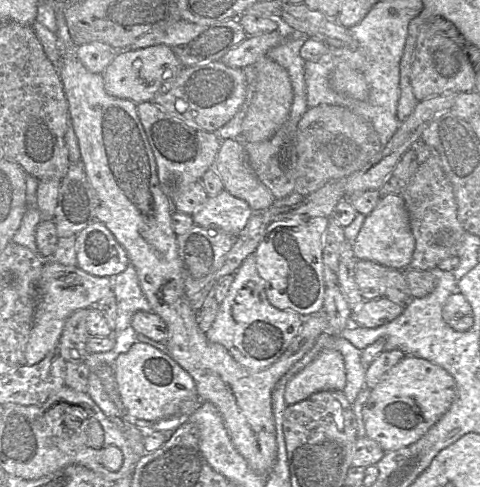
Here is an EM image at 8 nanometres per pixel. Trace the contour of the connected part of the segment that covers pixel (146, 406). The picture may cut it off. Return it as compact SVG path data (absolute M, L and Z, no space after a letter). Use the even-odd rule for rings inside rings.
M136 342L130 349L117 356L113 370L118 385L123 412L134 421L157 422L175 417L180 412L180 405L196 398L197 390L193 378L167 353L145 343Z

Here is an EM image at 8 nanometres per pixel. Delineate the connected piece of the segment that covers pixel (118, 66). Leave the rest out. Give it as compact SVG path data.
M164 44L117 52L103 72L104 87L108 94L129 99L135 104L152 101L154 96L170 85L182 69L174 52Z

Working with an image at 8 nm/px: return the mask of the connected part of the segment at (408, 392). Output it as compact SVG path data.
M405 355L370 390L362 409L366 436L378 442L385 452L406 447L419 440L446 413L455 396L456 382L445 369L423 358Z

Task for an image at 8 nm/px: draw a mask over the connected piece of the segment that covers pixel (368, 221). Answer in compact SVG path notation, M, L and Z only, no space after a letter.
M386 195L380 198L374 210L366 215L363 226L352 243L352 251L357 260L369 260L388 269L409 268L415 249L409 214L401 195Z

